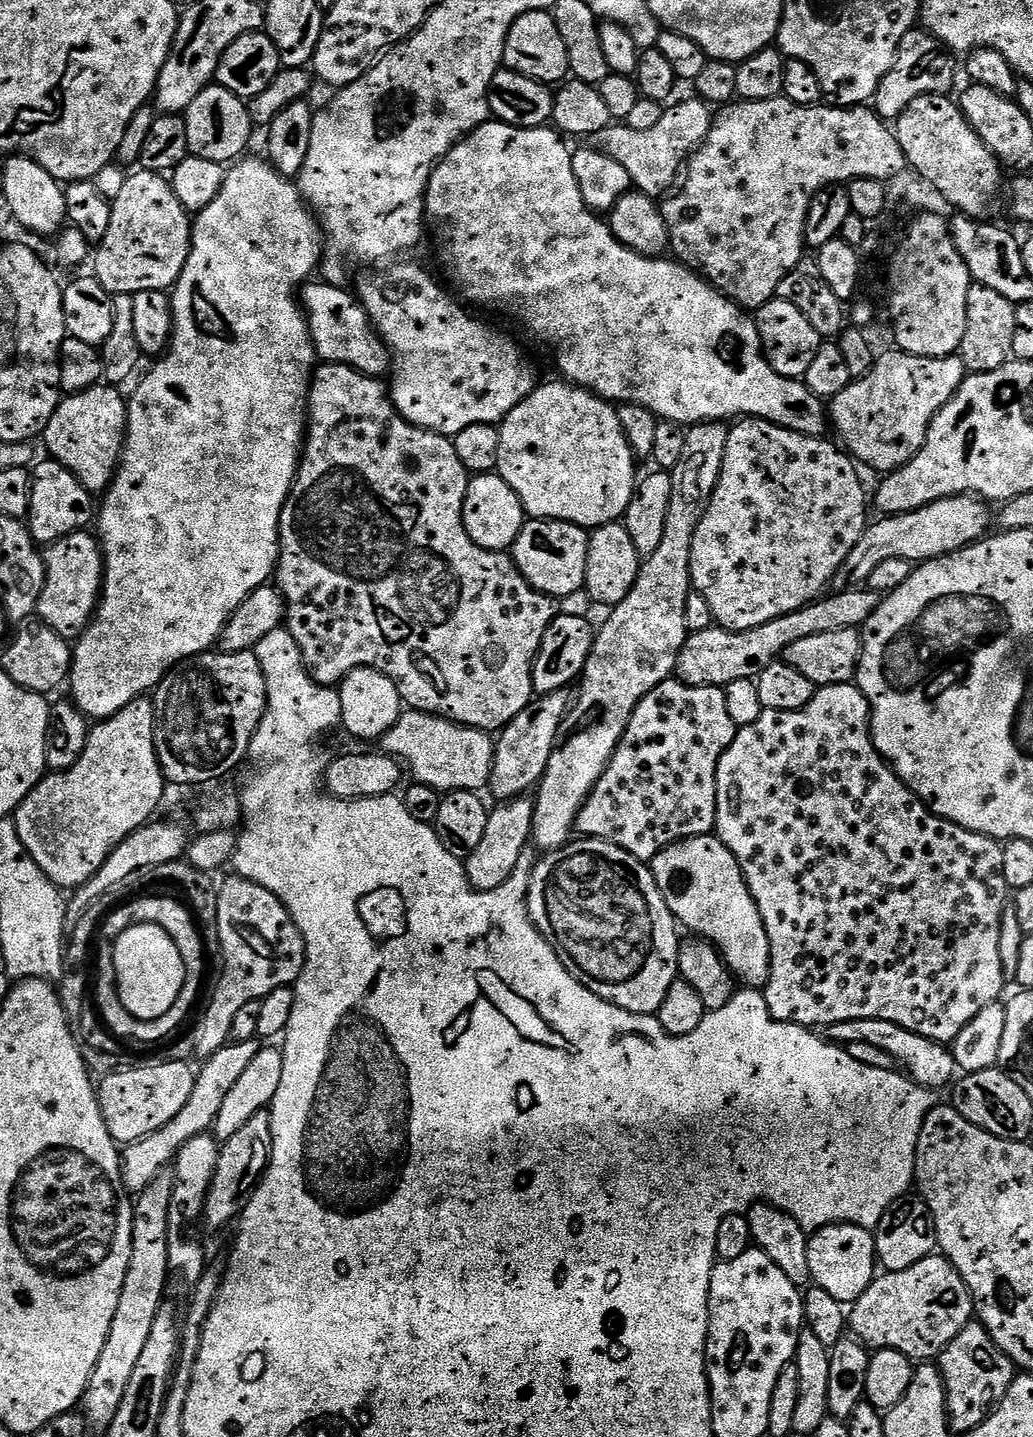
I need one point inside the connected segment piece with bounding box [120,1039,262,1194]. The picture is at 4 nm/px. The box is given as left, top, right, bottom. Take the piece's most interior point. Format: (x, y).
(142, 1161)

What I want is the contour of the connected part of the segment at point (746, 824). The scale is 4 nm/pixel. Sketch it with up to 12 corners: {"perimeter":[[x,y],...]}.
{"perimeter":[[855,683],[737,731],[716,826],[776,1020],[951,1045],[1004,992],[1004,844]]}

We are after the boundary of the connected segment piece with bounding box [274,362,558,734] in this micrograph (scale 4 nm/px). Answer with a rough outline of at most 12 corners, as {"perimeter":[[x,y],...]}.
{"perimeter":[[321,363],[275,587],[356,668],[499,733],[557,616],[470,473]]}

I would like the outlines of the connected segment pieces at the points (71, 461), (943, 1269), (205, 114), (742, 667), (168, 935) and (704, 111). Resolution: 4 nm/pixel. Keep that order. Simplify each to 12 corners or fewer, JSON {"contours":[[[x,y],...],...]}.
{"contours":[[[101,382],[65,395],[42,437],[86,490],[112,485],[128,400]],[[943,1254],[877,1275],[850,1308],[869,1350],[932,1362],[974,1320]],[[209,84],[182,115],[191,155],[227,165],[247,153],[248,105]],[[866,586],[821,595],[745,632],[691,633],[675,675],[724,689],[755,680],[802,638],[863,629]],[[130,926],[110,968],[134,1018],[162,1018],[184,985],[172,933]],[[699,98],[665,107],[651,130],[614,122],[591,147],[639,191],[663,197],[712,129]]]}

